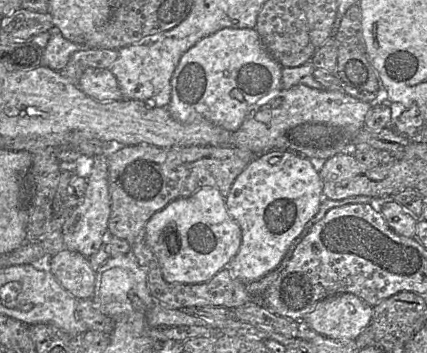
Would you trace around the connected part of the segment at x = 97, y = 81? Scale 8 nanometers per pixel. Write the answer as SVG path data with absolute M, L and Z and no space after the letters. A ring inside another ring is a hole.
M109 68L86 69L77 85L82 92L98 101L113 102L123 99L117 79Z

